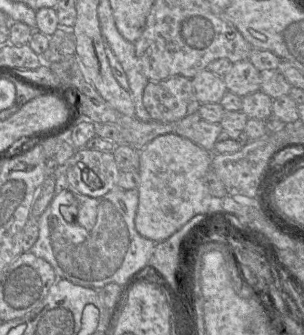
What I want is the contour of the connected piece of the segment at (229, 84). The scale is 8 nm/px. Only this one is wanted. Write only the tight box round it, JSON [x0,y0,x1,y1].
[223,60,260,97]

